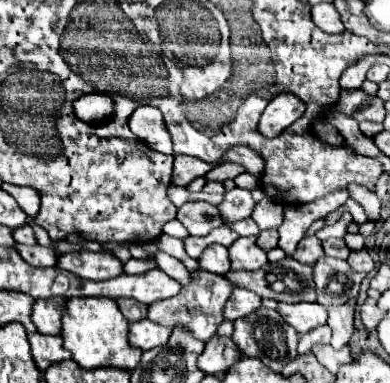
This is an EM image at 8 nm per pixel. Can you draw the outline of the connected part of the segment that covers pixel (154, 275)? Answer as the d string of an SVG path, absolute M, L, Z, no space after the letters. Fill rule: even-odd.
M154 269L146 271L142 275L118 275L116 279L108 281L84 281L76 277L74 273L66 273L70 287L66 291L66 299L72 297L110 297L110 299L120 299L120 297L130 297L140 303L154 303L166 297L174 297L182 287L170 279L164 271Z

